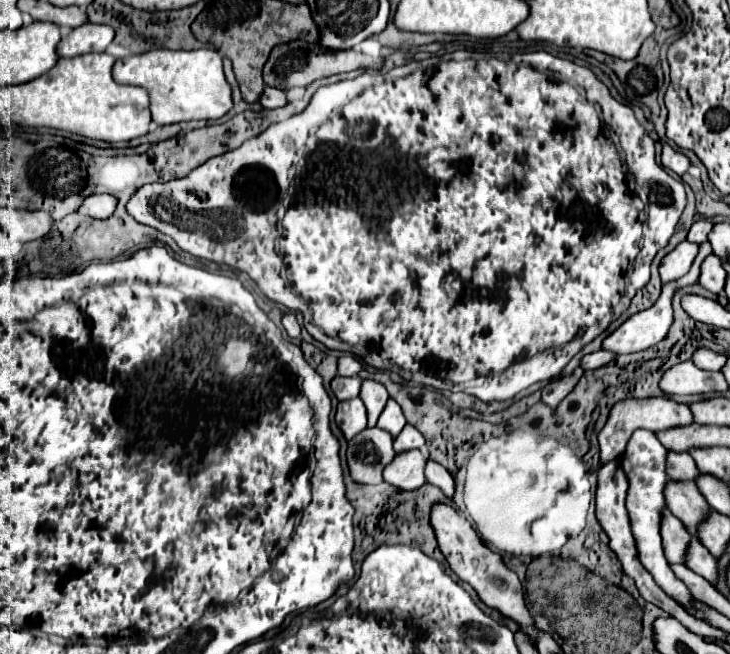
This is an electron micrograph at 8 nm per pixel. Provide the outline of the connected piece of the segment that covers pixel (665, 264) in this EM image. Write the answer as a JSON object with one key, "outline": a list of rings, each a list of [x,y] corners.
{"outline":[[[689,241],[679,243],[669,255],[663,257],[663,261],[659,265],[661,281],[671,283],[671,281],[687,275],[695,257],[697,257],[697,253],[699,253],[699,247],[695,243],[689,243]]]}

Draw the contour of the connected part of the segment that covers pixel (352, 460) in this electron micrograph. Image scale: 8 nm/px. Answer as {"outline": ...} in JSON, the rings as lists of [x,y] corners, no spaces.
{"outline":[[[365,429],[349,441],[347,465],[353,481],[379,485],[383,483],[383,469],[393,461],[393,437],[379,429]]]}

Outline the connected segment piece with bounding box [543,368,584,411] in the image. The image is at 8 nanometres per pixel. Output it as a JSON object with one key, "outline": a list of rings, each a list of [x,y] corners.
{"outline":[[[577,368],[571,375],[562,376],[551,381],[545,389],[543,389],[543,403],[549,405],[553,411],[557,409],[557,405],[561,403],[561,399],[567,395],[567,390],[572,390],[577,384],[584,371],[582,368]]]}

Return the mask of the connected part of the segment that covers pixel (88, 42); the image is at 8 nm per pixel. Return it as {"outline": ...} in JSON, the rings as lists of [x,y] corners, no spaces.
{"outline":[[[85,23],[61,39],[61,43],[57,45],[57,53],[59,57],[77,57],[91,51],[105,51],[113,39],[113,27]]]}

